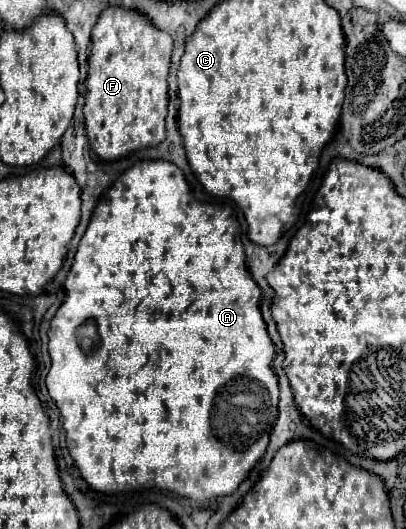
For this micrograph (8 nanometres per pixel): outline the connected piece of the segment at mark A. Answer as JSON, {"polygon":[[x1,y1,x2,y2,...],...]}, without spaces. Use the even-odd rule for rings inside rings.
{"polygon":[[140,160,122,172,122,176,98,200,88,228,78,244,78,252,74,256,74,264,68,272,64,288,66,300,50,320,48,330,52,368,46,376,46,388,62,412,70,456,74,458,82,478,90,484,90,488,98,492,124,492,140,486,162,488,196,502,232,494,252,470,252,466,262,458,268,446,268,434,278,416,278,378,272,370,276,348,266,332,266,322,260,314,260,288,252,280,244,262,244,248,238,238,238,218,234,208,228,204,218,206,202,204,196,199,190,200,190,188,176,164,166,160],[86,318,94,318,96,326,100,328,100,348,92,354,84,354,74,336,76,328]]}

